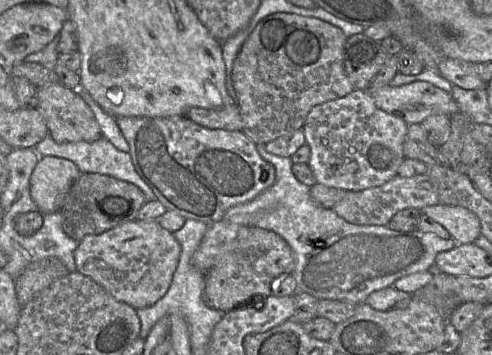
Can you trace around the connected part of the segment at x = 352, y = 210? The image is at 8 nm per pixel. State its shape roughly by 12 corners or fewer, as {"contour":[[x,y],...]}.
{"contour":[[425,173],[396,175],[333,206],[355,225],[387,226],[406,208],[439,204]]}

